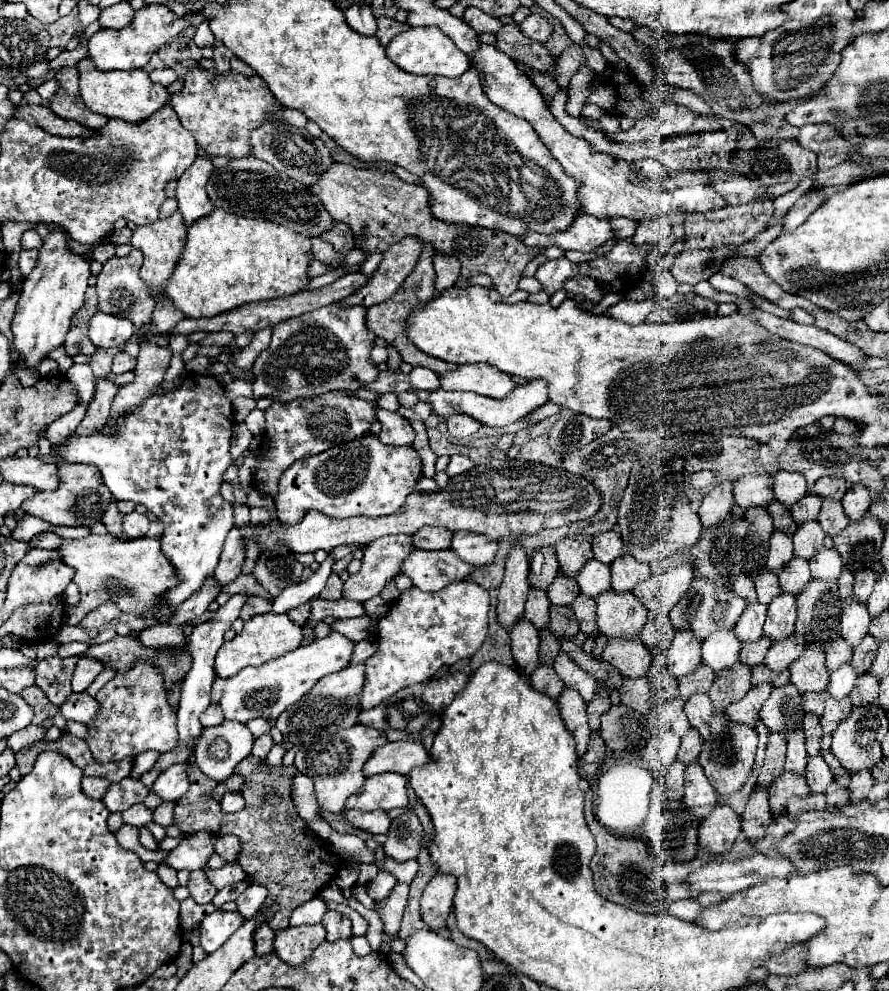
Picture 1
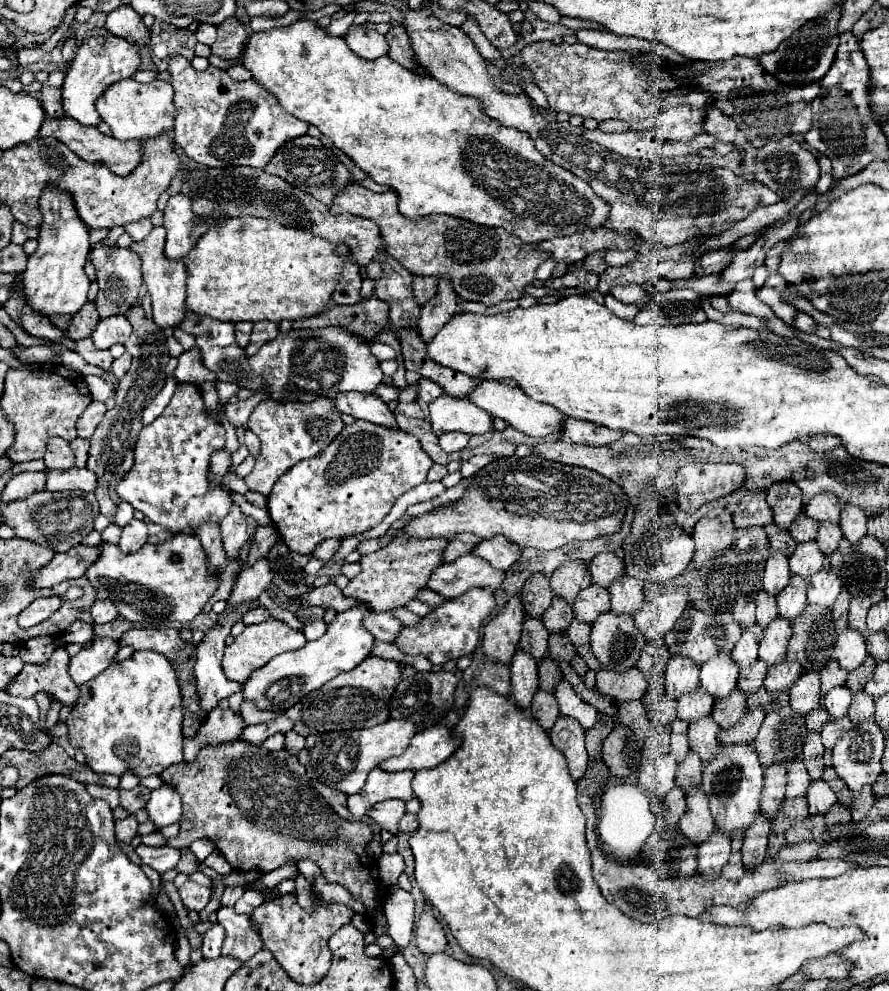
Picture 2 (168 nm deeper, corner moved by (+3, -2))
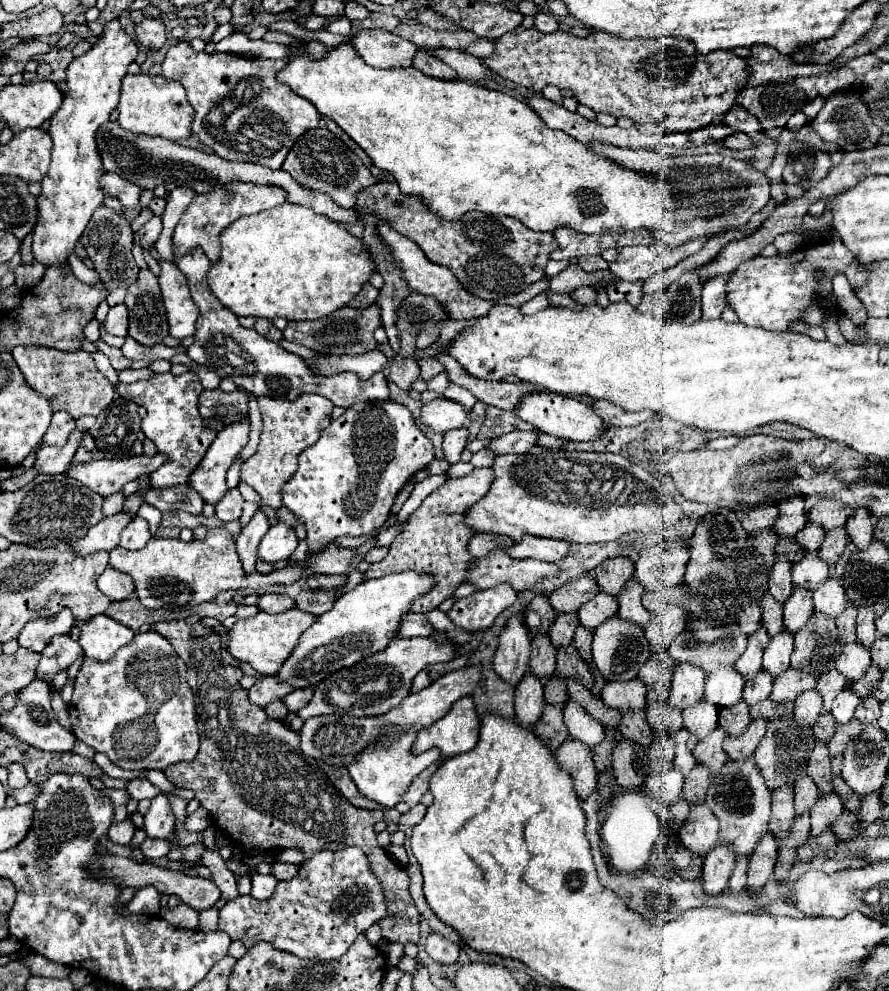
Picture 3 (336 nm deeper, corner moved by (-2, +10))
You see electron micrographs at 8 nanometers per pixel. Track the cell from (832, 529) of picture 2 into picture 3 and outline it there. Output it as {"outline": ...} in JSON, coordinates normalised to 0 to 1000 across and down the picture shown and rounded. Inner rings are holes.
{"outline":[[[935,534],[928,540],[928,546],[921,554],[921,562],[926,566],[930,566],[933,570],[939,570],[944,566],[944,562],[948,560],[948,554],[951,554],[953,546],[955,546],[955,542],[953,542],[951,534]]]}

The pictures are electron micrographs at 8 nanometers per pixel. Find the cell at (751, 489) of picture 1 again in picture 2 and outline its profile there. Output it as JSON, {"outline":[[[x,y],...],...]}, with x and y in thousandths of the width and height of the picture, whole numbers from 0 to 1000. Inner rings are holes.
{"outline":[[[850,493],[841,495],[835,506],[828,510],[826,516],[826,530],[828,532],[844,532],[844,530],[864,530],[868,526],[868,514],[864,512],[862,497]]]}

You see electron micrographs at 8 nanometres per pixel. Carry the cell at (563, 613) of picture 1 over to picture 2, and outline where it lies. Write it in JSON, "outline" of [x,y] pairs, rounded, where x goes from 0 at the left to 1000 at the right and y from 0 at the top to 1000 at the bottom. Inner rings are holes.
{"outline":[[[621,639],[616,645],[616,661],[623,667],[641,667],[648,661],[648,655],[637,639]]]}

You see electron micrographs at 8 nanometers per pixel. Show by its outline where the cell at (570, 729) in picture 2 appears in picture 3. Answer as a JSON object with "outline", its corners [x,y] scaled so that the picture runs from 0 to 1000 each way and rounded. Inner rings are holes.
{"outline":[[[636,748],[624,760],[627,772],[645,784],[645,796],[651,808],[658,808],[672,792],[672,778],[667,772],[667,762],[651,748]]]}

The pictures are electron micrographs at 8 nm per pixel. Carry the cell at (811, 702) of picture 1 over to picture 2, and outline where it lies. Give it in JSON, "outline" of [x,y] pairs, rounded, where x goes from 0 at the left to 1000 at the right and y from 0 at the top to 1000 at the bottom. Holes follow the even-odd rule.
{"outline":[[[925,711],[907,721],[907,734],[911,738],[920,738],[922,740],[922,736],[927,734],[927,728],[931,728],[931,719],[929,719],[929,715]]]}

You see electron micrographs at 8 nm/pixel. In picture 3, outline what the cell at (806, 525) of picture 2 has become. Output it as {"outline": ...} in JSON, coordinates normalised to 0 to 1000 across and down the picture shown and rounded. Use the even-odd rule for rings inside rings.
{"outline":[[[906,530],[906,534],[901,534],[901,538],[897,538],[894,546],[906,554],[906,556],[921,556],[924,548],[926,548],[928,536],[921,530]]]}

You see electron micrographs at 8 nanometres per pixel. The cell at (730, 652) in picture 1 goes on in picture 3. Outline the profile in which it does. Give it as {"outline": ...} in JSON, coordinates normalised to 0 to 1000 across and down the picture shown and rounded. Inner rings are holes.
{"outline":[[[811,673],[793,687],[793,707],[807,711],[809,715],[825,713],[834,707],[836,691],[836,683],[825,673]]]}

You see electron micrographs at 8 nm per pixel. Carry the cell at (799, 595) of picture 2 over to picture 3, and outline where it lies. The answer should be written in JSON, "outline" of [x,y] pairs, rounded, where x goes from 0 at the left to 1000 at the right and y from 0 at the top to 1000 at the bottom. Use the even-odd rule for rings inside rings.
{"outline":[[[892,594],[888,606],[883,608],[883,621],[881,621],[881,633],[894,641],[915,621],[915,604],[912,598],[906,598],[906,594]]]}

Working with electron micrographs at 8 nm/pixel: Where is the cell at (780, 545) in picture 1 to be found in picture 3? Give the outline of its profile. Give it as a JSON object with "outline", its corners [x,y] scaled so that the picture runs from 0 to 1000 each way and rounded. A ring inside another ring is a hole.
{"outline":[[[874,564],[867,584],[865,584],[865,598],[872,606],[883,608],[892,598],[892,586],[890,586],[890,568],[883,564]]]}

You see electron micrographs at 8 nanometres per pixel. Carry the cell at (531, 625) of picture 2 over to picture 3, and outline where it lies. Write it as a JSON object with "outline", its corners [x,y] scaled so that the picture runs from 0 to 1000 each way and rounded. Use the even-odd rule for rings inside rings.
{"outline":[[[604,639],[597,647],[597,679],[604,683],[604,685],[618,685],[624,681],[624,661],[627,661],[627,655],[622,653],[618,641],[609,641]]]}

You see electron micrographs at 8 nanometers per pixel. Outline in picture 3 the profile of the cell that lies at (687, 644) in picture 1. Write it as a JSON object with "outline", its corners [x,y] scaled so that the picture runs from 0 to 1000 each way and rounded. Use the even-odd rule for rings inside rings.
{"outline":[[[764,669],[755,691],[755,703],[753,703],[755,713],[766,717],[773,713],[780,713],[791,703],[791,689],[793,689],[791,675]]]}

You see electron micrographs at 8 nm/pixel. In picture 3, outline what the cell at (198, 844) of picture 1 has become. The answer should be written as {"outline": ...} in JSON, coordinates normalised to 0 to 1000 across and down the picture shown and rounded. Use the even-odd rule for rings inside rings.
{"outline":[[[163,847],[159,851],[159,861],[163,863],[163,867],[179,867],[179,865],[186,865],[190,861],[192,853],[188,849],[181,849],[181,847]]]}

